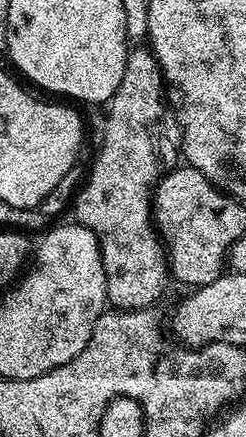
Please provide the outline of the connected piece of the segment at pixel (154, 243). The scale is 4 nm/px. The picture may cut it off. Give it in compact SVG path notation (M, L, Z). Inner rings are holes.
M134 48L126 55L124 80L110 97L106 110L106 131L102 134L102 151L94 158L94 167L81 183L72 202L73 221L88 228L98 237L100 256L106 273L106 297L111 307L119 310L145 310L166 290L168 255L152 225L152 187L160 177L158 150L154 147L154 125L164 110L162 70L146 48Z

